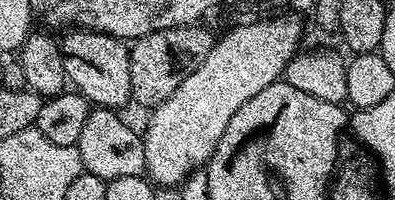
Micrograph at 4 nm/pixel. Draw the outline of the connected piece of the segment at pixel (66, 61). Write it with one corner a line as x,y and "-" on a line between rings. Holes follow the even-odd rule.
69,29
60,36
65,78
90,104
120,109
133,98
131,93
130,44
107,33
-
74,83
74,84
73,84

